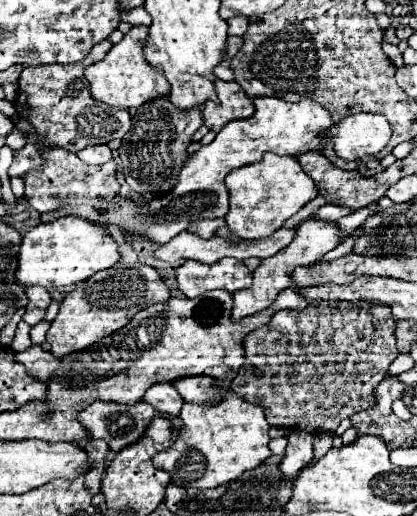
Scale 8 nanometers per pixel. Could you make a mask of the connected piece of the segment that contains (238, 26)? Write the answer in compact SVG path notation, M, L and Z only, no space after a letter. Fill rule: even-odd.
M233 16L227 20L229 24L229 36L243 36L247 32L249 20L245 16Z

